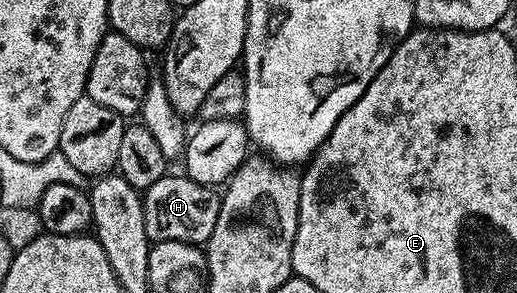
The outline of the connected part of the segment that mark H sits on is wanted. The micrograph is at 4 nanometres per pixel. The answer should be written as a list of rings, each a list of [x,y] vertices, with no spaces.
[[[168,173],[142,195],[144,230],[151,244],[180,241],[205,245],[212,237],[212,229],[216,229],[216,217],[220,213],[221,204],[222,200],[215,188],[200,185],[184,173]]]

